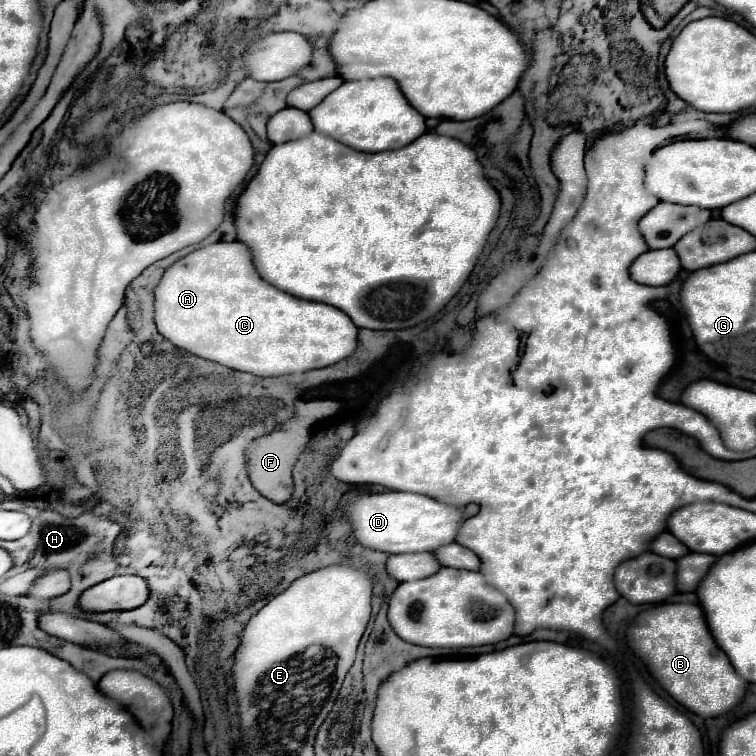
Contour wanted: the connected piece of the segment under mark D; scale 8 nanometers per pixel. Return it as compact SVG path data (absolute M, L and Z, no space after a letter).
M373 493L359 497L351 507L347 507L349 519L353 523L355 537L361 545L379 549L385 553L417 553L435 551L443 545L455 541L457 531L463 525L463 509L445 505L433 497L419 493Z

